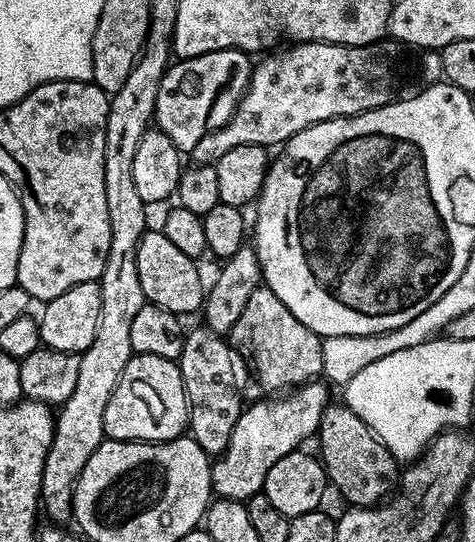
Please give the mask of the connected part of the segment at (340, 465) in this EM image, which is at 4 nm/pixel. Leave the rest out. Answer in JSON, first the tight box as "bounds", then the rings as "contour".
{"bounds":[318,405,401,506],"contour":[[[328,405],[323,422],[318,428],[318,457],[332,487],[335,486],[348,498],[351,506],[373,506],[382,503],[396,489],[401,470],[395,455],[384,446],[375,433],[346,405]]]}

